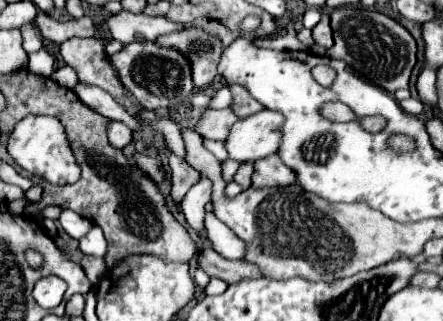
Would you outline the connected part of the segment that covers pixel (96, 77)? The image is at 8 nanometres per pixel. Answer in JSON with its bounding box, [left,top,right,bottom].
[60,37,124,97]

